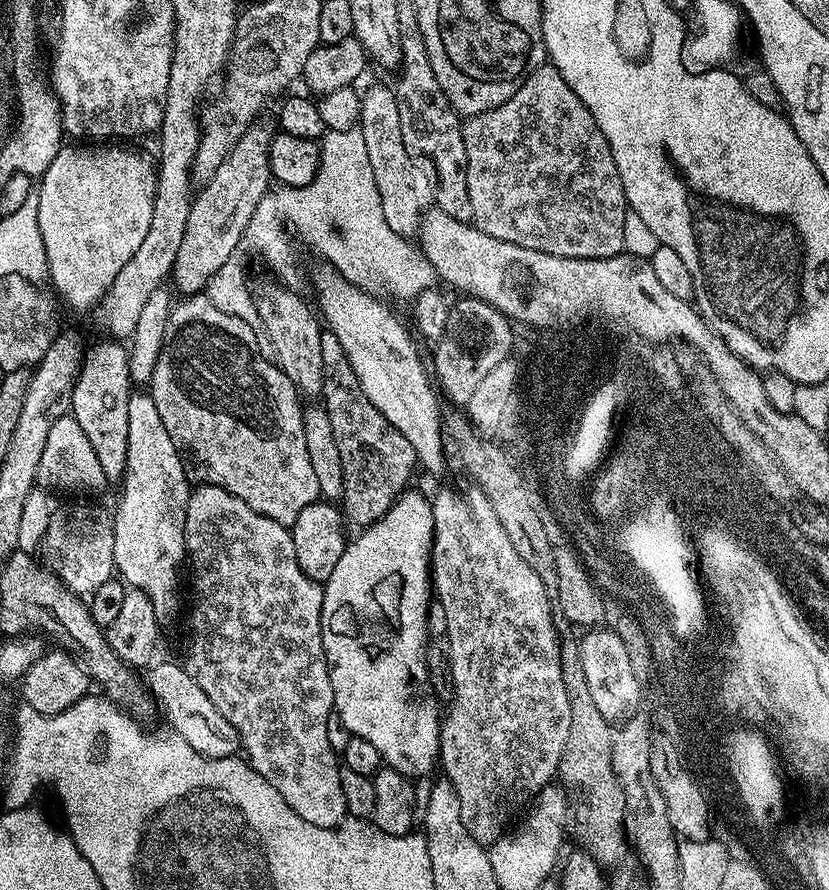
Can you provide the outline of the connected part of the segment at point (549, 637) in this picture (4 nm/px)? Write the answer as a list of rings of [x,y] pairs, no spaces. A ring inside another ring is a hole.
[[[475,486],[469,489],[469,492],[455,492],[452,488],[444,488],[430,500],[434,518],[430,579],[438,606],[446,610],[448,653],[452,671],[452,699],[447,701],[446,711],[442,716],[438,764],[441,769],[444,767],[443,775],[452,783],[454,790],[458,790],[458,803],[462,806],[462,826],[466,826],[474,842],[491,846],[517,819],[516,811],[524,803],[527,805],[543,788],[549,787],[559,773],[562,750],[566,750],[566,738],[570,734],[570,698],[566,698],[566,685],[562,682],[561,639],[556,636],[556,624],[552,621],[554,604],[550,599],[549,585],[544,583],[542,577],[527,562],[520,563],[517,559],[514,546],[510,546],[510,538],[506,538],[506,530],[502,530],[502,522],[498,522],[498,514],[494,514],[494,506],[490,506],[484,491]]]

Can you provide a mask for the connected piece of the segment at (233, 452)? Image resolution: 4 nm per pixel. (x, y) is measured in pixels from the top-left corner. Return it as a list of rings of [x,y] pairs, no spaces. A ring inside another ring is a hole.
[[[192,294],[181,300],[184,301],[176,309],[173,307],[168,313],[165,342],[161,354],[158,355],[157,366],[154,368],[150,381],[150,395],[154,398],[154,406],[158,406],[162,426],[166,426],[166,434],[170,434],[170,442],[174,442],[174,446],[180,453],[188,454],[188,451],[192,451],[193,458],[200,463],[201,470],[208,475],[205,476],[207,483],[234,494],[234,498],[242,498],[242,502],[246,502],[246,506],[250,506],[250,510],[258,510],[258,514],[262,514],[279,524],[290,526],[298,518],[298,514],[303,508],[315,504],[321,499],[318,477],[314,475],[310,454],[306,450],[304,408],[302,403],[300,404],[300,400],[302,401],[301,393],[296,391],[290,378],[286,378],[286,374],[275,362],[267,355],[264,357],[260,353],[261,341],[258,339],[257,329],[253,325],[248,324],[242,318],[234,318],[234,314],[226,314],[226,310],[214,306],[211,295]]]

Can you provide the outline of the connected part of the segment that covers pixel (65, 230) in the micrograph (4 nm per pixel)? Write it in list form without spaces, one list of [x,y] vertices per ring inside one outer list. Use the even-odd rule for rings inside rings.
[[[80,142],[77,148],[61,147],[58,154],[54,154],[54,162],[44,171],[43,176],[38,180],[38,191],[35,193],[38,198],[38,230],[42,230],[42,246],[46,246],[46,262],[48,263],[47,279],[52,280],[51,287],[55,295],[59,297],[65,305],[69,304],[76,312],[88,312],[99,305],[100,300],[108,291],[108,287],[118,278],[122,266],[134,258],[134,253],[138,251],[138,246],[142,246],[142,241],[146,238],[146,233],[150,230],[150,218],[154,218],[154,198],[156,197],[156,173],[157,165],[144,152],[139,152],[136,148],[123,148],[120,142]]]

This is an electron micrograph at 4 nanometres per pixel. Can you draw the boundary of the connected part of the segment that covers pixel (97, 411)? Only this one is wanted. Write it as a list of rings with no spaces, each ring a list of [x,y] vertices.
[[[115,338],[103,339],[85,351],[72,391],[70,414],[86,433],[86,439],[94,449],[98,463],[102,465],[102,474],[106,474],[109,482],[119,482],[124,479],[126,425],[130,422],[130,398],[134,391],[134,383],[128,365],[129,349]]]

